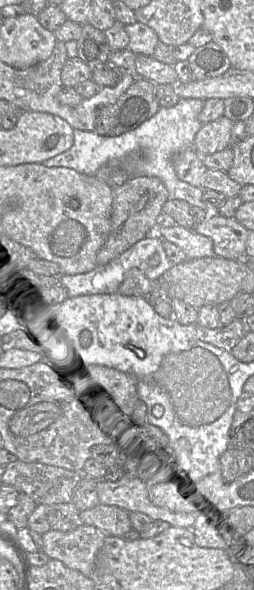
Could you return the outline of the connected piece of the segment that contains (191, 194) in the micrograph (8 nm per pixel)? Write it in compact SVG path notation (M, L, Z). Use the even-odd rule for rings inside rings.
M180 99L172 107L160 107L153 117L137 128L116 137L102 137L94 131L74 129L70 149L44 161L42 165L47 168L69 168L81 174L95 176L101 167L117 164L138 153L139 159L124 161L124 170L128 173L128 178L156 177L164 184L168 199L183 200L189 205L201 208L202 191L178 178L173 166L173 157L182 149L192 148L196 133L203 125L198 115L204 106L204 100L206 99Z

